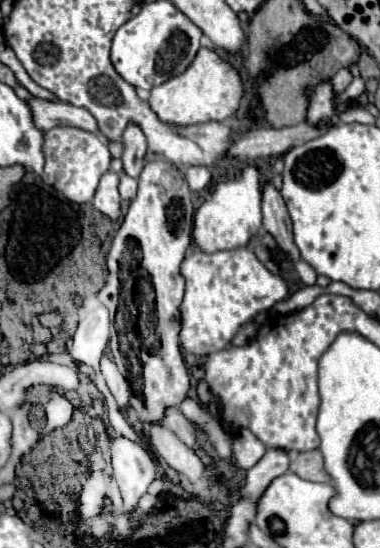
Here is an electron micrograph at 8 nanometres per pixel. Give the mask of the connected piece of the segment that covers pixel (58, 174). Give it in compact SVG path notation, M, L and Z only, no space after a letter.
M56 127L44 131L44 157L46 157L46 183L68 197L72 203L90 203L100 177L110 169L112 155L108 145L84 129Z

